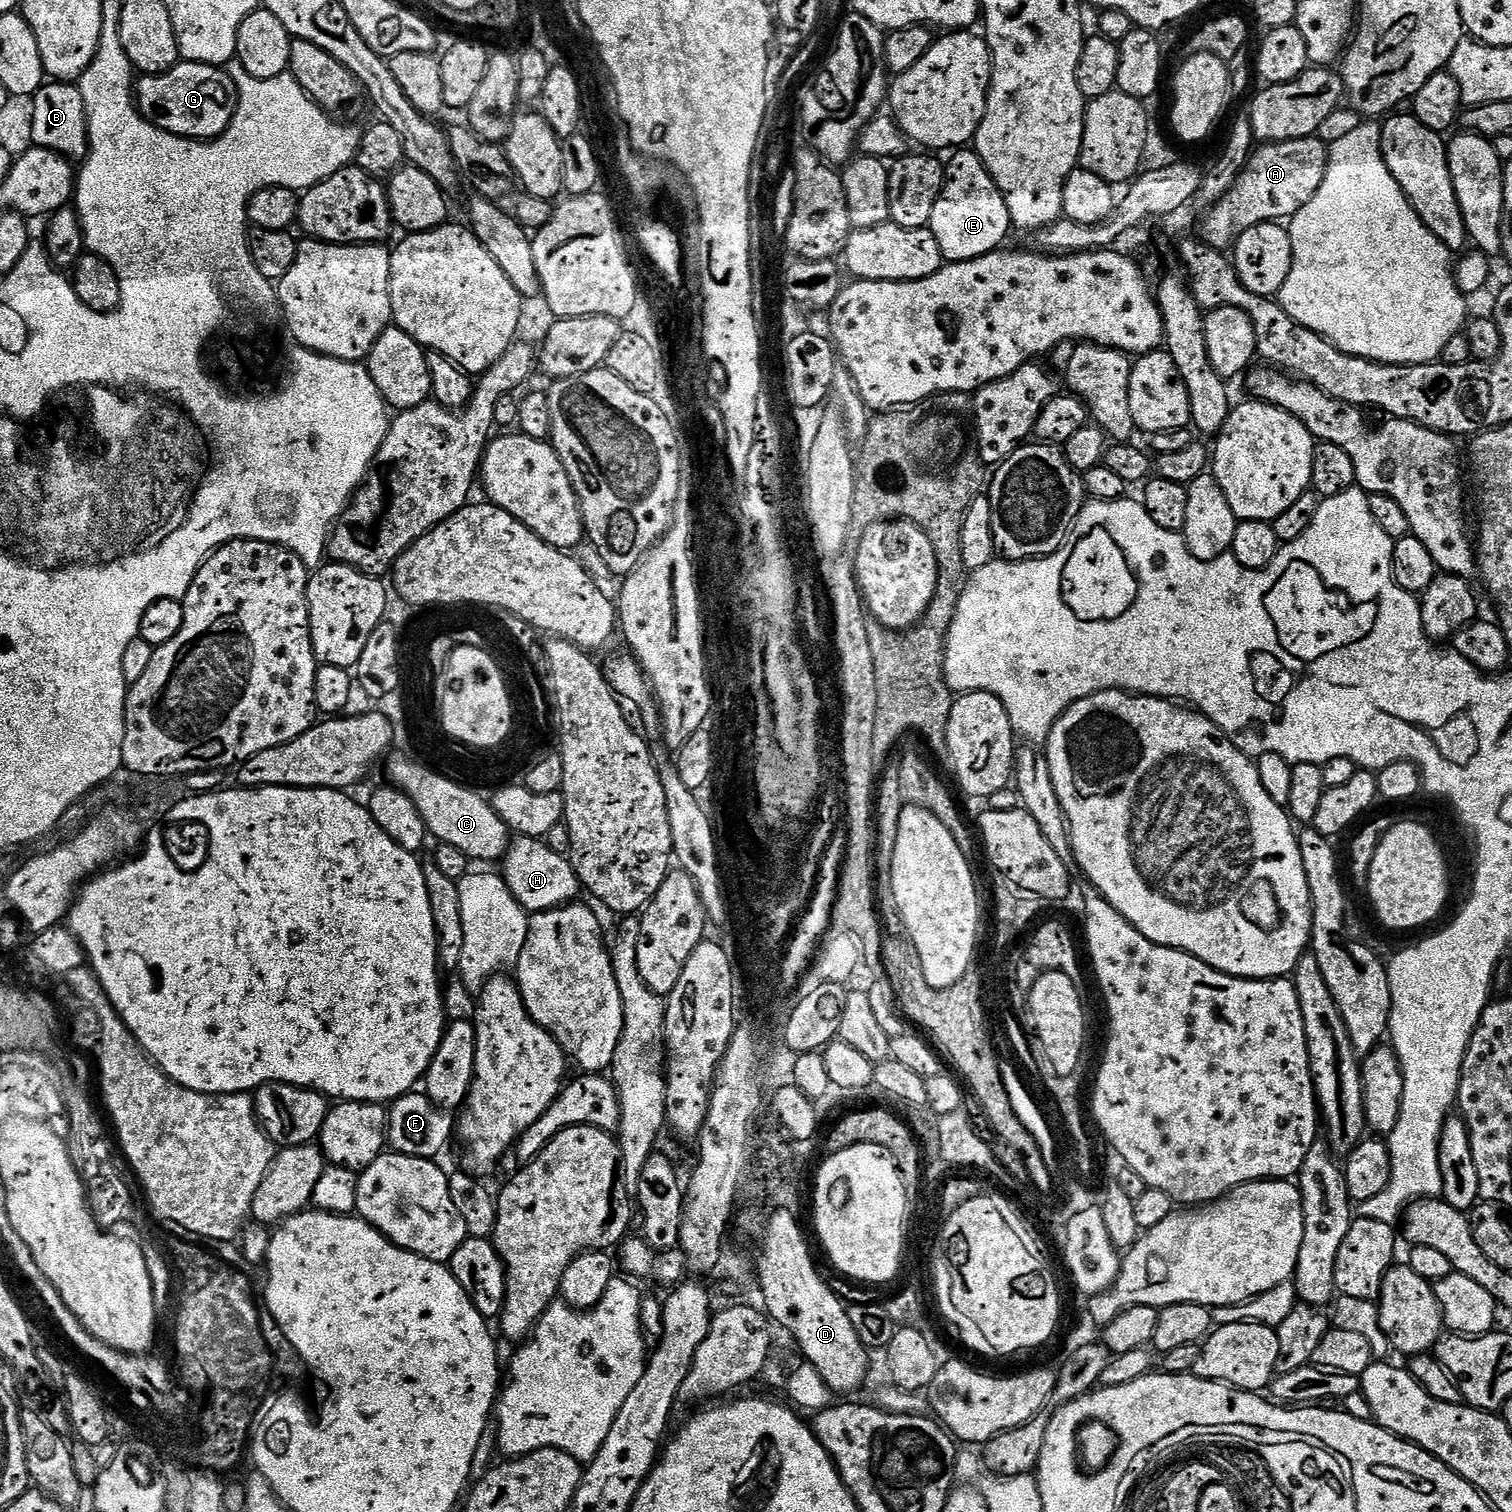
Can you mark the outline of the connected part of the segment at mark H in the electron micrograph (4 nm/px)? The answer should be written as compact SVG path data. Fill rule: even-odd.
M516 836L508 845L502 867L506 886L529 914L571 904L579 897L576 895L581 895L580 880L572 869L571 859L567 855L556 853L547 842L535 836Z

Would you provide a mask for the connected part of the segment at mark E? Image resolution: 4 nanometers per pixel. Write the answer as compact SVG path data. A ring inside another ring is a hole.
M956 150L946 160L944 189L934 202L934 214L930 214L928 227L938 242L945 261L973 260L987 252L997 251L1013 227L1006 202L992 180L992 175L972 150Z

